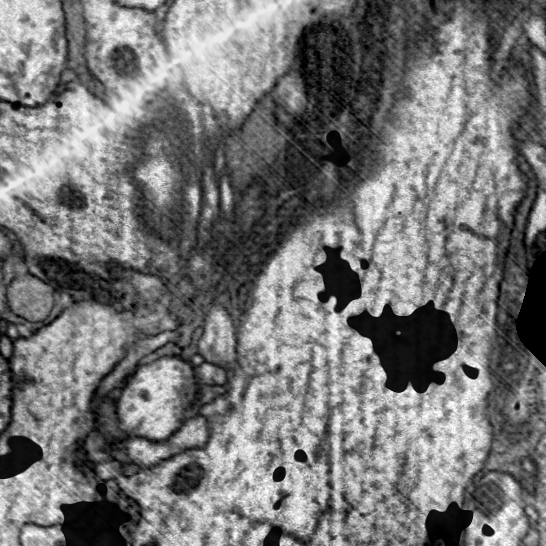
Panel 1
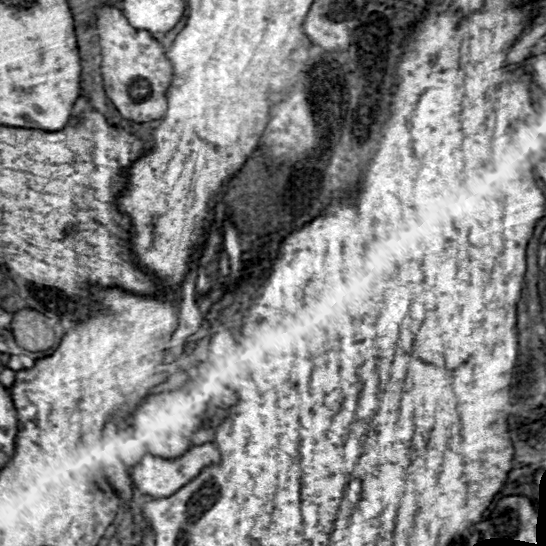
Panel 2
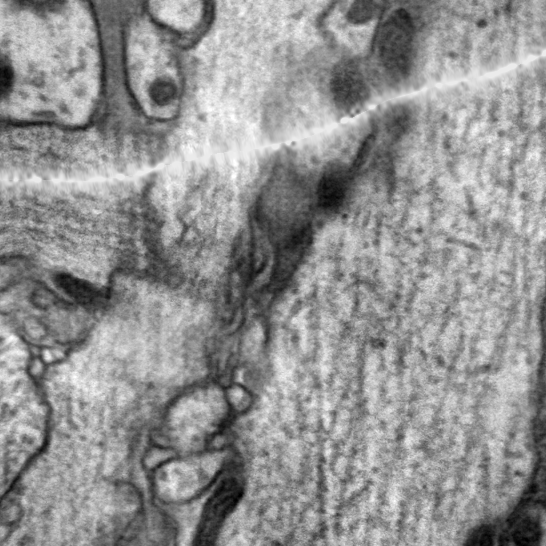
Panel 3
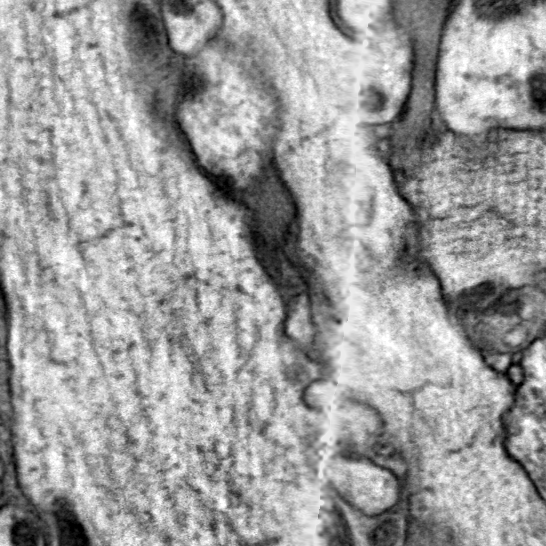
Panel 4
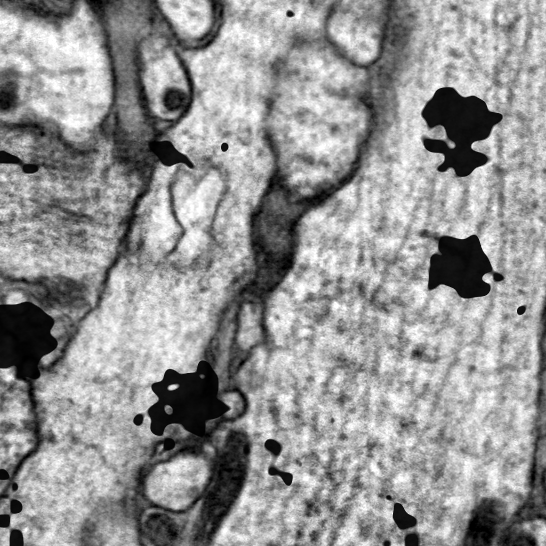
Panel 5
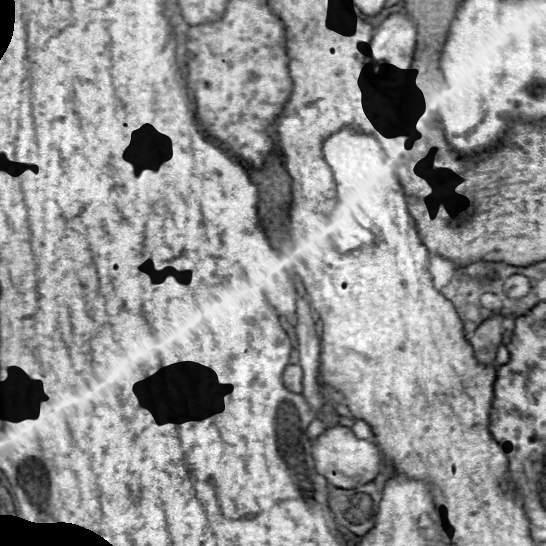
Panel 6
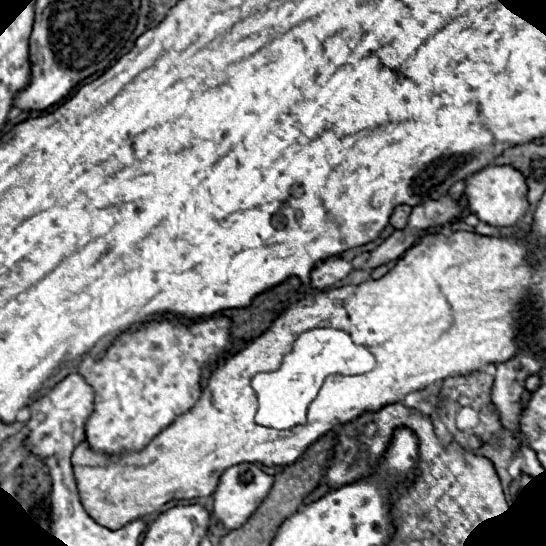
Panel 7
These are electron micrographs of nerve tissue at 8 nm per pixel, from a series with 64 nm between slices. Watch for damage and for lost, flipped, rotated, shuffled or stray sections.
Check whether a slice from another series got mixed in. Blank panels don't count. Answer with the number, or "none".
none

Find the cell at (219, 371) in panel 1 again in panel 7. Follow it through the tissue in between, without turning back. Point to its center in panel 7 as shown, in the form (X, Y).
(398, 219)

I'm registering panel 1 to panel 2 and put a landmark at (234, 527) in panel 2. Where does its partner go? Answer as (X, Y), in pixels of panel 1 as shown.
(219, 504)

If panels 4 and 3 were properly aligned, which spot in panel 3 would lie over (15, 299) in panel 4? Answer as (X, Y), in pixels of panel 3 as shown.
(537, 304)

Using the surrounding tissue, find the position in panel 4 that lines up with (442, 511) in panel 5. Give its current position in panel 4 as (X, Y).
(104, 502)

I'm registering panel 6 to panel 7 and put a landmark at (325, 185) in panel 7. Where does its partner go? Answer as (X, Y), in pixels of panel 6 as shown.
(217, 345)

